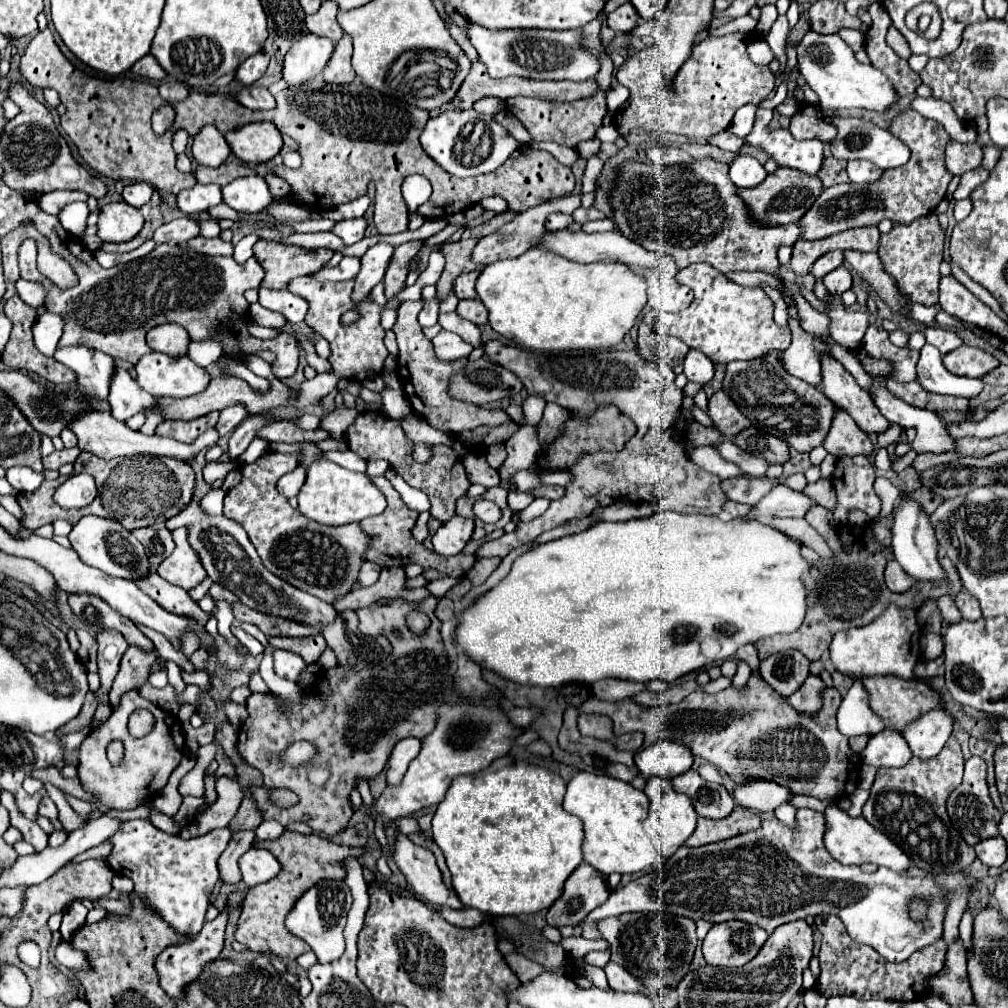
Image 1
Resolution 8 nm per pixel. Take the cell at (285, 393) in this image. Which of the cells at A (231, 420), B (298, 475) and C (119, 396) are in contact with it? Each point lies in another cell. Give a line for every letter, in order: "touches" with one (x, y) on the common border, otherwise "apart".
A: touches (235, 405)
B: apart
C: touches (160, 410)

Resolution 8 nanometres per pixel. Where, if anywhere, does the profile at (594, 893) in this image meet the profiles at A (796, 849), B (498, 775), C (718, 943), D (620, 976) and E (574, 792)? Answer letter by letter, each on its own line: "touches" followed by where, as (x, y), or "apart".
A: touches (597, 906)
B: touches (563, 885)
C: apart
D: apart
E: touches (595, 868)

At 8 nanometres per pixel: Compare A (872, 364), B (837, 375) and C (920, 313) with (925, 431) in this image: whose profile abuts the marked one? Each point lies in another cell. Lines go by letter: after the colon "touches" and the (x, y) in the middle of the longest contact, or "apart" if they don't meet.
A: touches (880, 375)
B: touches (878, 409)
C: apart

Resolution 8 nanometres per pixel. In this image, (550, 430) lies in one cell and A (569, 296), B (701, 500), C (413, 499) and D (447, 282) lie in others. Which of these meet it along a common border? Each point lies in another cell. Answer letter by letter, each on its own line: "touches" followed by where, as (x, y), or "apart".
A: apart
B: touches (560, 405)
C: apart
D: apart

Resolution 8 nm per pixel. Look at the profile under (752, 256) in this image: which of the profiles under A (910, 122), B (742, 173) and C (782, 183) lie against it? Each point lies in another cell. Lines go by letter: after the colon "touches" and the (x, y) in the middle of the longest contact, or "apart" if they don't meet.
A: touches (798, 228)
B: touches (731, 178)
C: touches (756, 217)

